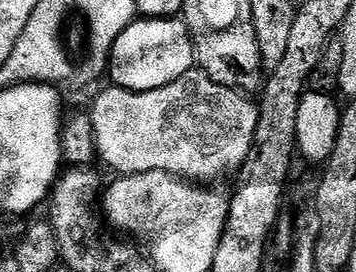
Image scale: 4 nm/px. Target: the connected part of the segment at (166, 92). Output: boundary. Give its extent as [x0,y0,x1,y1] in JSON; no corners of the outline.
[90,69,260,181]

